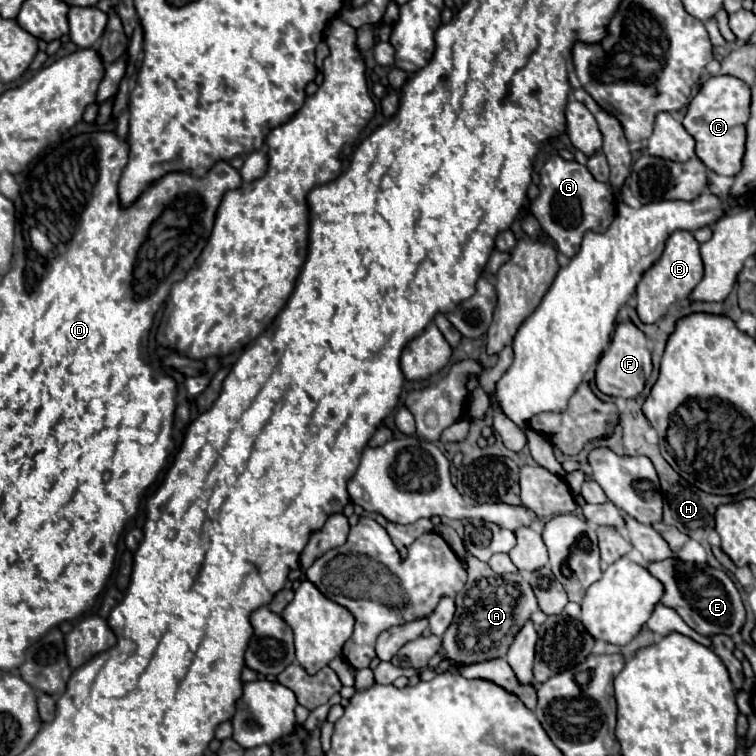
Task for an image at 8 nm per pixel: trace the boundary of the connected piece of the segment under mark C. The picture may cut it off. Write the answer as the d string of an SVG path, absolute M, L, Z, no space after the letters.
M713 76L713 78L709 78L701 86L699 94L689 102L689 110L687 110L685 118L683 118L683 126L695 138L695 142L697 142L697 146L695 146L697 156L715 174L737 176L741 172L743 156L745 156L745 142L747 142L745 124L749 120L749 108L751 108L751 88L743 80L733 78L733 76Z

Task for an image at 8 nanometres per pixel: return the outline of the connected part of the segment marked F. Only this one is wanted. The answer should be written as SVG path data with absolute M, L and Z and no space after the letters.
M619 322L611 346L607 348L605 356L601 356L597 368L595 368L595 384L597 388L607 394L607 396L621 396L621 398L637 398L643 388L647 378L651 376L651 352L645 334L633 324L633 322Z

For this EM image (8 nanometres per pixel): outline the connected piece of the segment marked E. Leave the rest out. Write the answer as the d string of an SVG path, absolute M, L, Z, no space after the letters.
M677 556L657 560L657 562L647 562L645 568L665 588L661 604L673 608L695 632L703 636L713 636L721 632L733 636L745 624L745 608L743 608L741 596L735 584L731 582L731 578L723 570L717 570L709 564L683 562Z

